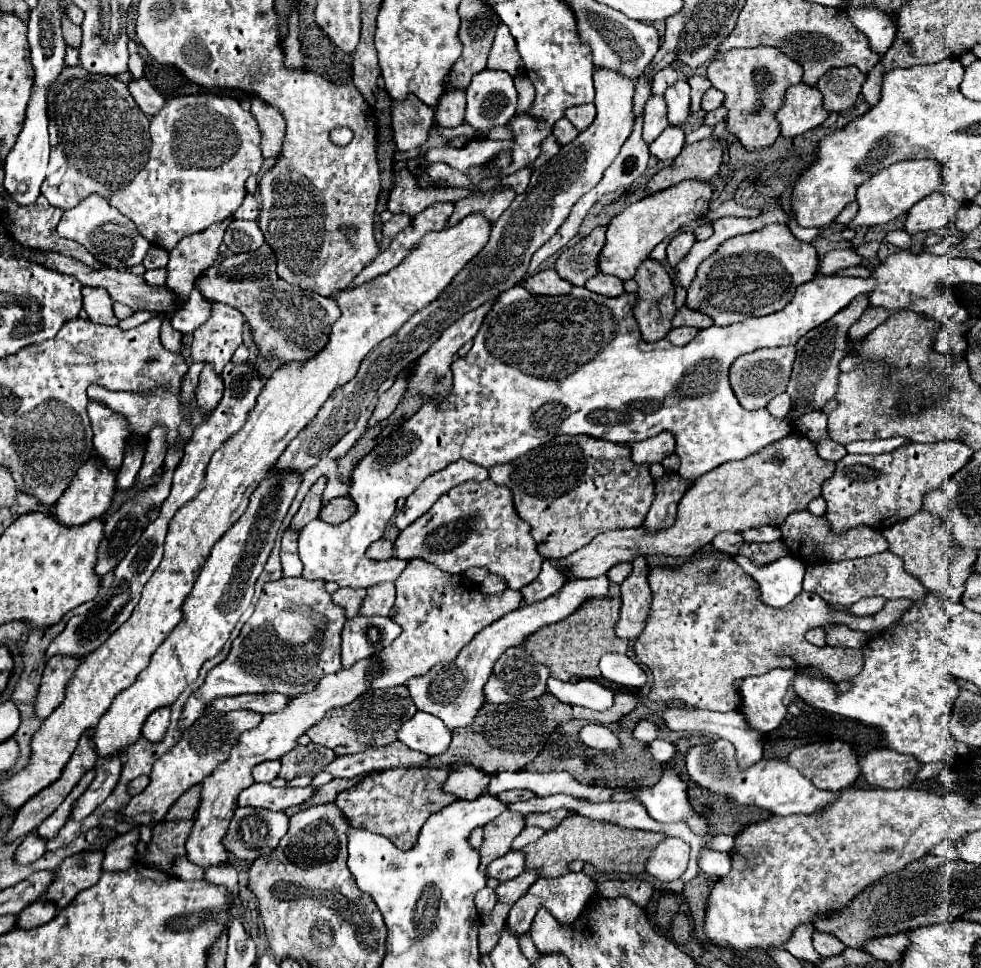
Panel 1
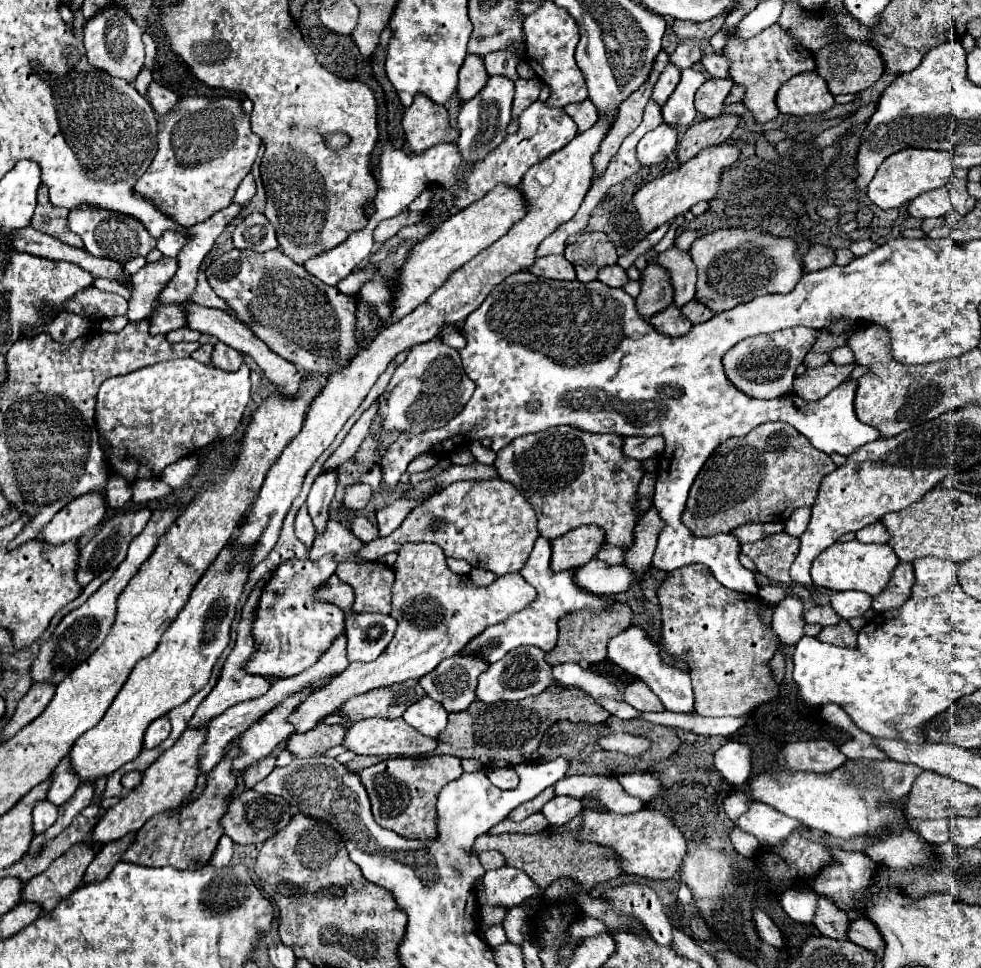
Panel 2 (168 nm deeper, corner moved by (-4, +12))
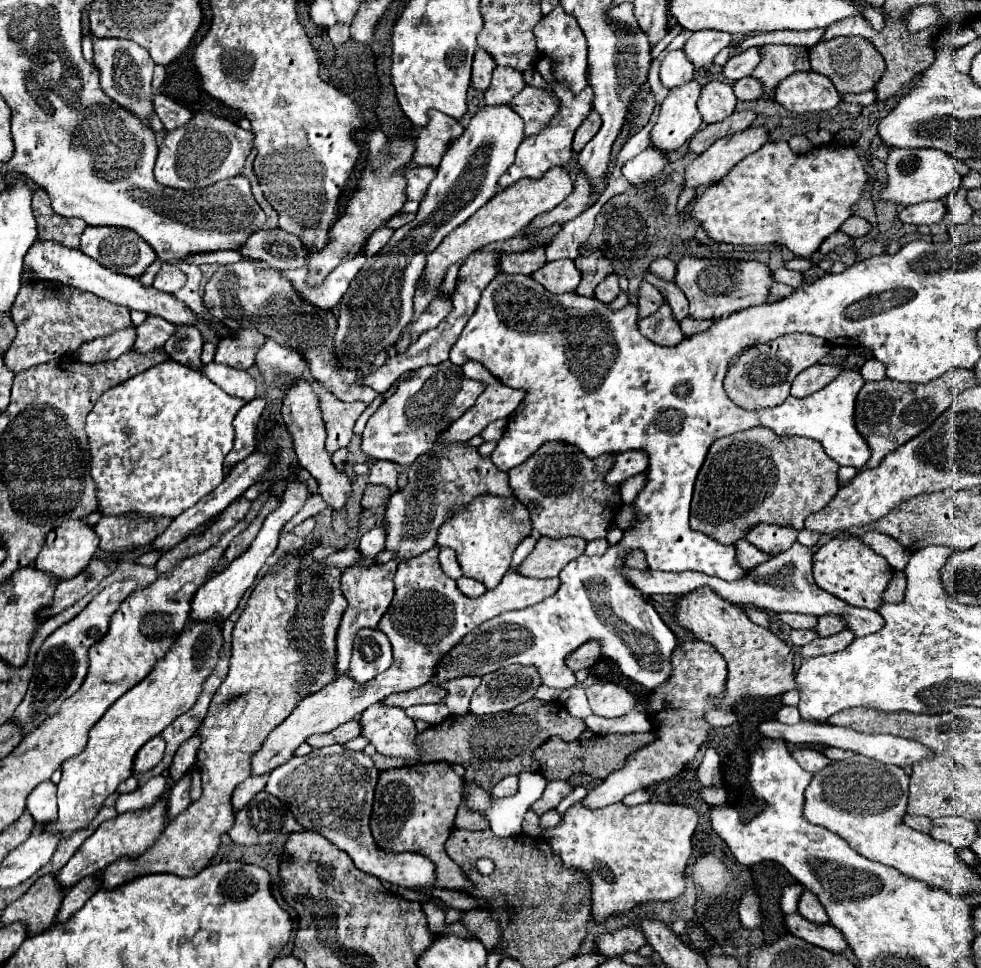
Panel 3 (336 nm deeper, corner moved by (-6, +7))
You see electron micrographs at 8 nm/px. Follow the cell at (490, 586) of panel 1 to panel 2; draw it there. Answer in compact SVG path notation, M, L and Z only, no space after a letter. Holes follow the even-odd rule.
M472 569L472 571L468 573L468 577L470 577L470 581L474 581L478 587L486 587L486 585L490 585L490 583L496 579L490 571L484 571L484 569Z

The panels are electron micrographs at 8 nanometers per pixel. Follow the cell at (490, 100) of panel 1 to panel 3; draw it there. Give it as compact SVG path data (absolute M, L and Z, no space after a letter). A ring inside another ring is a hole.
M498 104L480 108L470 118L464 134L448 146L438 174L420 202L416 218L398 228L390 242L366 260L338 304L334 346L344 368L364 368L362 364L372 362L380 348L396 342L396 336L410 324L414 314L412 298L426 264L424 254L432 252L446 234L466 222L472 212L482 208L498 192L498 178L512 164L522 140L524 122L520 116L508 104Z

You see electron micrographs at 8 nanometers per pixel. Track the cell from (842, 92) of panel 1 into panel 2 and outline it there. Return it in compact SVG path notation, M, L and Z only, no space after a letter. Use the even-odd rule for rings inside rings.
M844 41L844 43L830 43L814 53L816 59L816 71L820 77L826 79L828 89L832 95L840 93L860 93L868 87L872 87L878 77L884 73L884 61L878 55L878 49L870 47L862 41Z

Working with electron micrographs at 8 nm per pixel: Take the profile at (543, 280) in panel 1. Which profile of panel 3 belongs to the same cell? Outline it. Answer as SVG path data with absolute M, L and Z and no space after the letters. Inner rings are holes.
M574 260L546 262L540 270L532 274L532 278L556 294L574 292L576 286L580 284L580 272L576 270Z

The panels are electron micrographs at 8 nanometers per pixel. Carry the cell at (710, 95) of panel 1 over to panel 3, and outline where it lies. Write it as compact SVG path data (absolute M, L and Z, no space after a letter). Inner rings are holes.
M712 80L702 88L698 110L702 114L704 124L714 124L728 118L734 112L734 106L736 106L736 96L726 82Z

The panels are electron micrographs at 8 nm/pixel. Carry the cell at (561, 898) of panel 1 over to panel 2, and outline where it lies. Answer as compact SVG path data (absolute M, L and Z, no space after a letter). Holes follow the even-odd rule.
M482 925L480 927L480 935L482 935L482 941L486 945L490 945L492 949L498 947L498 945L502 945L502 943L506 943L506 933L504 933L504 929L500 925L494 925L494 927Z

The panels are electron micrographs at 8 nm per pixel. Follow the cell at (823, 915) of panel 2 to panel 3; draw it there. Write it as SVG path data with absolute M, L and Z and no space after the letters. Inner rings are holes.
M804 890L802 898L800 898L798 912L800 912L800 916L804 916L806 920L810 920L814 924L828 924L830 922L830 918L828 918L824 906L820 904L820 900L816 900L816 896L808 890Z

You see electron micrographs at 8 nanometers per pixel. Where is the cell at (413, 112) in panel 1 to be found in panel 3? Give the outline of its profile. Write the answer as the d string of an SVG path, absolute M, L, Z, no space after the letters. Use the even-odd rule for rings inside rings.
M428 110L428 124L418 130L416 136L416 150L412 160L418 166L438 166L442 160L442 154L446 152L448 144L460 136L464 128L450 116L438 112L438 110Z

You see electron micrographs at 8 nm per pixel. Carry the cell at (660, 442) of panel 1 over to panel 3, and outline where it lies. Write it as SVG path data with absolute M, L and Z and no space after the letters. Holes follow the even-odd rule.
M630 450L630 452L622 452L616 456L614 468L608 472L606 482L608 484L622 484L624 480L628 480L634 474L640 474L648 468L648 454L644 454L642 450Z

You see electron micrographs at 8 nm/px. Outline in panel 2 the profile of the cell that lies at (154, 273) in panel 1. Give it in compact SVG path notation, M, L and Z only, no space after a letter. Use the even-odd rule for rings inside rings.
M162 257L160 261L146 263L132 277L132 297L128 303L128 321L138 323L152 315L160 291L176 275L178 261L172 257Z

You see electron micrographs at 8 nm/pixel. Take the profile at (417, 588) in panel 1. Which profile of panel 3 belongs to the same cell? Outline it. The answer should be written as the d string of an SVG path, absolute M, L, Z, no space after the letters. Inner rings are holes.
M434 546L428 552L422 552L420 556L402 558L398 564L394 576L396 594L388 612L382 616L378 624L378 628L390 638L390 644L394 648L394 664L388 668L388 672L382 672L380 676L364 684L344 674L336 678L332 684L324 686L320 692L302 698L300 704L296 704L296 708L292 710L292 714L268 736L264 746L252 756L254 776L270 774L274 768L288 762L292 758L292 752L308 736L334 730L336 726L352 720L354 716L360 716L368 706L380 702L384 696L392 692L406 692L430 682L436 676L436 668L440 660L456 644L460 644L460 640L468 632L472 632L482 622L500 616L504 612L534 606L544 598L552 596L560 586L558 578L548 578L548 580L526 578L510 570L496 588L488 590L480 598L468 598L456 588L456 582L442 572L438 554L440 554L440 546Z

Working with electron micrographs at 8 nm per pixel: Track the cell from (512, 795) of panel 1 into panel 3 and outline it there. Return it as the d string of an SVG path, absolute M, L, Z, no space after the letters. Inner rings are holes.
M508 776L508 778L502 778L502 780L492 788L492 794L498 796L498 798L504 798L504 796L516 794L516 790L518 790L518 778L516 778L516 776Z

